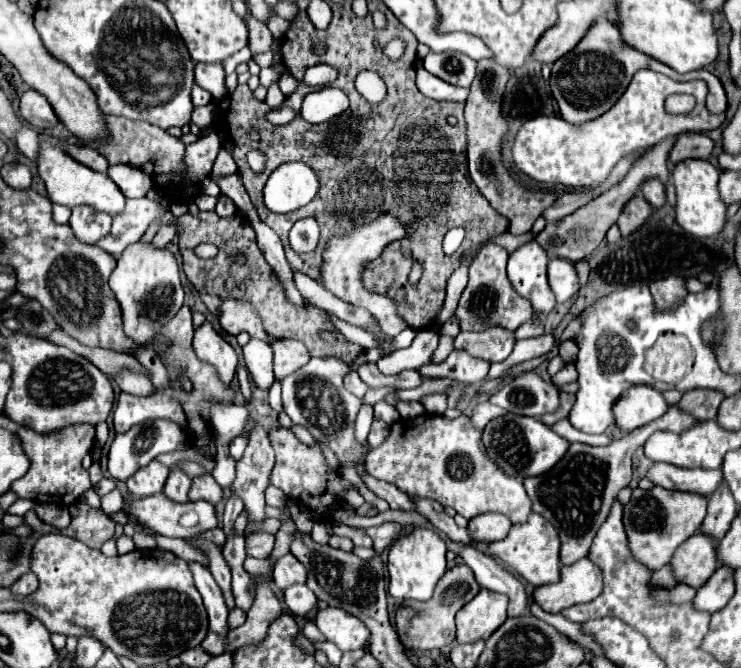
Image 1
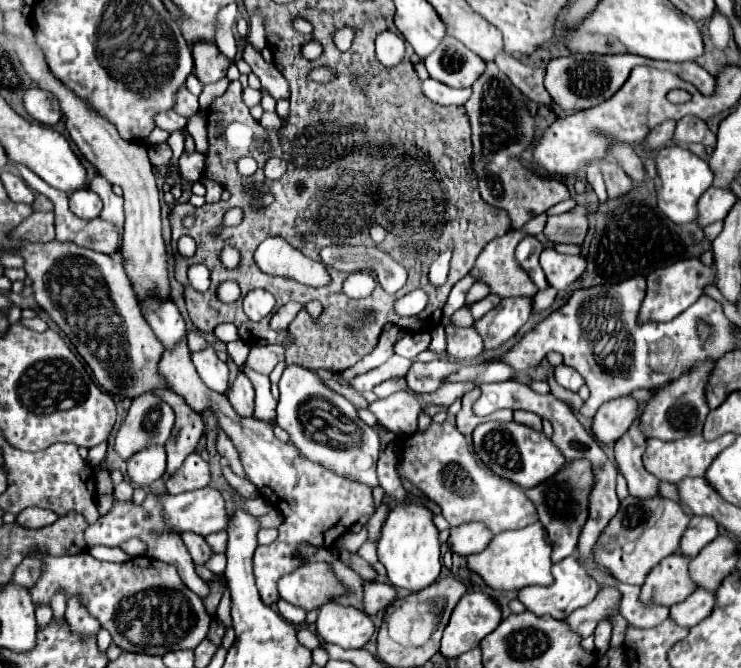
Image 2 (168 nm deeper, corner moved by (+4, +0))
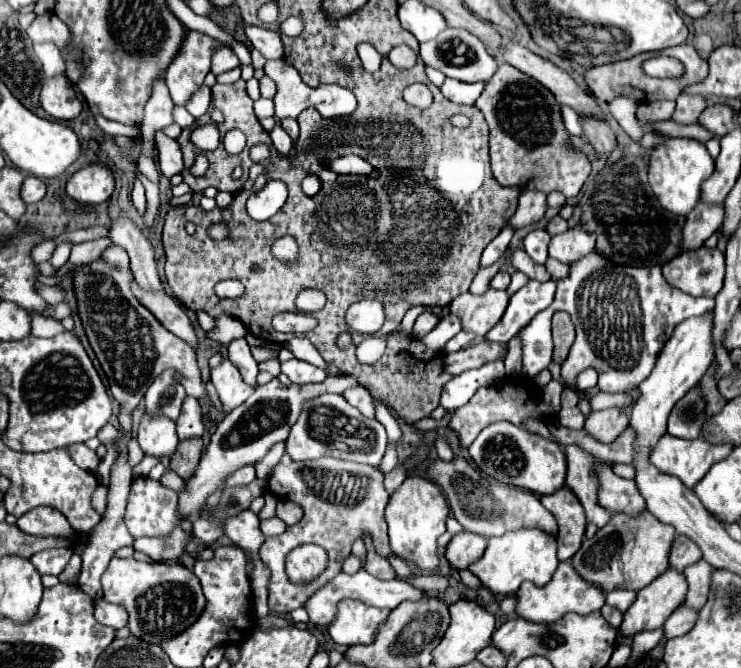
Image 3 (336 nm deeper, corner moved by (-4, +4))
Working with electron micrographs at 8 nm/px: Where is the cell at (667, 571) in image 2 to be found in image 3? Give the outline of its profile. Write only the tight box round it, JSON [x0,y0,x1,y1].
[618,568,686,638]

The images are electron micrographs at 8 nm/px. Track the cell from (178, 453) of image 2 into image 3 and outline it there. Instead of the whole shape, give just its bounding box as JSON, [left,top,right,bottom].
[176,396,204,440]

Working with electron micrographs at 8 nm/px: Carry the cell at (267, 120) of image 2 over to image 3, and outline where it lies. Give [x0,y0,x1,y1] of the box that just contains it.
[270,124,292,156]

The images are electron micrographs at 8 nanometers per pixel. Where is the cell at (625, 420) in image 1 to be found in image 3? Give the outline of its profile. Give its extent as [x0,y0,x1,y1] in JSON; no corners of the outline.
[584,408,628,444]

